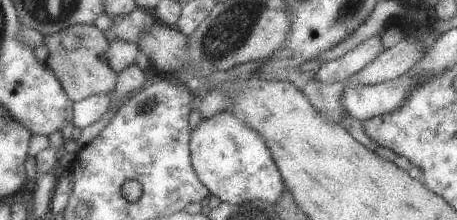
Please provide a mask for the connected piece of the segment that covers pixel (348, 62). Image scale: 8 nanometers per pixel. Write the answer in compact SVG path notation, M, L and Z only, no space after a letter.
M381 35L372 36L341 57L323 62L314 73L314 79L324 84L342 82L346 77L359 71L383 50L380 40Z

